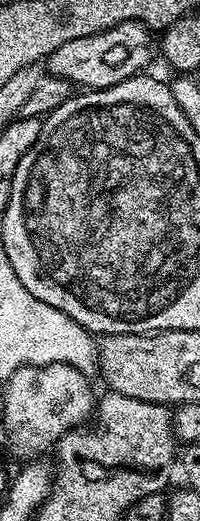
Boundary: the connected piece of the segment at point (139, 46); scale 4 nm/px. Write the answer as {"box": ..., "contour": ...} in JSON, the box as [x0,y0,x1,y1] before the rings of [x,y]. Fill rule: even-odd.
{"box":[46,21,154,89],"contour":[[[126,21],[124,25],[114,25],[100,33],[78,37],[74,41],[66,41],[66,45],[58,45],[58,49],[54,49],[54,53],[46,58],[46,71],[47,74],[68,80],[80,89],[113,87],[141,74],[147,68],[144,66],[152,59],[152,49],[154,53],[152,38],[153,32],[144,24]]]}

